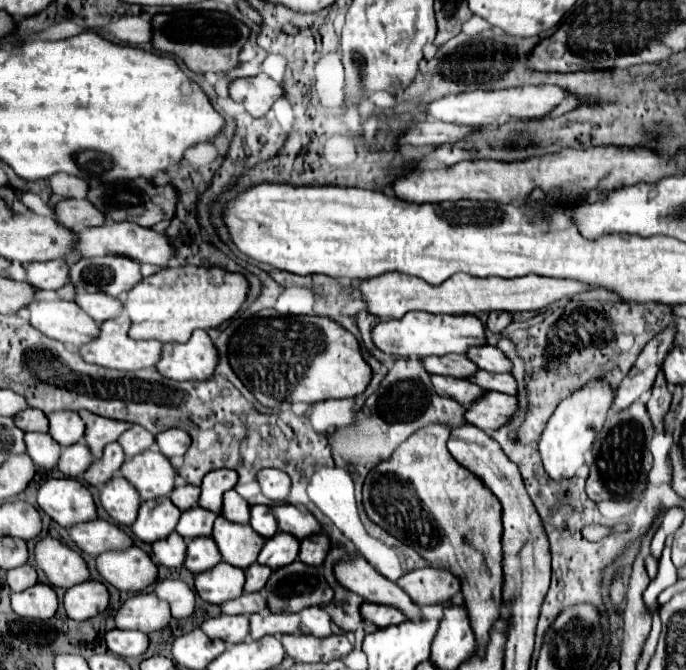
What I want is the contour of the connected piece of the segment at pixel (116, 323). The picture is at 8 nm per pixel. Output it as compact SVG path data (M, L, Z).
M126 314L102 322L102 334L94 342L88 342L86 346L82 346L80 354L86 358L86 362L98 364L98 366L104 366L104 368L110 368L110 370L136 372L136 370L142 370L142 368L154 368L158 364L160 356L162 356L164 344L158 342L158 340L150 340L150 342L132 340L128 336L128 330L130 330L130 318Z

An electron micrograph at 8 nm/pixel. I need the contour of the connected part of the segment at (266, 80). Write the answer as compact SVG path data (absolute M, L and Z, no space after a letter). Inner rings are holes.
M258 74L252 78L236 78L230 84L230 98L234 102L244 104L246 112L254 118L266 116L276 98L284 94L282 84L272 80L266 74Z

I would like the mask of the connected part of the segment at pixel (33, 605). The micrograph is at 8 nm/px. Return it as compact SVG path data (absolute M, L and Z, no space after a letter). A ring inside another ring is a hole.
M36 584L24 592L12 594L12 608L18 616L48 620L58 610L58 596L52 586Z

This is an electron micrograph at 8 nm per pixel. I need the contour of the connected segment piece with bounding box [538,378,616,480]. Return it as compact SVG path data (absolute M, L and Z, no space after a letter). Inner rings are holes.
M596 378L586 382L586 386L578 388L558 404L538 442L544 468L552 480L572 478L584 464L584 454L586 450L592 448L598 430L604 426L606 414L610 412L614 402L614 394L616 394L614 386L610 386L604 378Z

